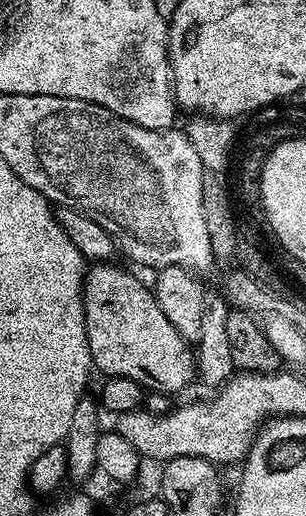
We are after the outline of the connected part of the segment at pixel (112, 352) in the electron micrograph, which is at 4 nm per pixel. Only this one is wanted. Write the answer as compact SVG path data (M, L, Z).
M106 261L103 263L94 262L92 266L86 270L83 280L83 298L85 301L85 328L87 329L87 345L89 352L93 358L93 367L101 370L105 377L113 376L115 378L130 378L135 381L146 392L160 393L162 396L173 395L176 391L181 391L189 382L195 379L195 355L191 350L190 344L175 329L175 325L171 325L171 321L167 321L167 317L163 317L163 309L159 309L157 299L153 296L152 290L147 286L144 287L135 276L129 271L124 271L121 267L116 267L116 262Z

